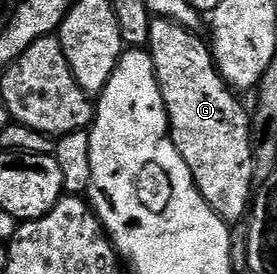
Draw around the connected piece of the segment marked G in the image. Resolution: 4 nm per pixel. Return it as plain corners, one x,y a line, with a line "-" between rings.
154,17
147,49
153,58
153,70
161,84
161,94
169,116
169,138
175,143
179,155
183,155
183,163
187,163
191,179
199,195
203,195
207,207
211,207
211,211
215,211
215,215
223,219
226,225
233,227
246,220
255,196
253,138
249,136
251,117
247,109
237,102
238,94
221,78
206,38
204,41
197,36
201,35
192,29
185,29
179,23
168,21
166,17

